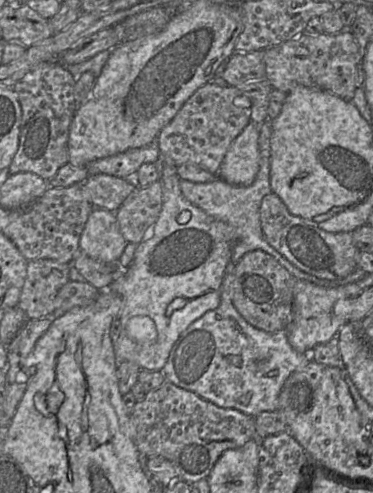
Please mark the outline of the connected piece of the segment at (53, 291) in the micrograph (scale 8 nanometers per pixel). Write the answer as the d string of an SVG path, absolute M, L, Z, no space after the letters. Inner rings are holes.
M37 259L28 262L25 282L17 304L24 311L28 320L39 319L54 312L57 294L70 280L69 269L69 263L50 259Z

